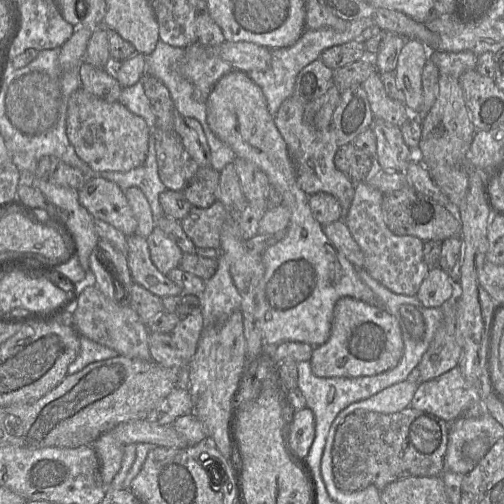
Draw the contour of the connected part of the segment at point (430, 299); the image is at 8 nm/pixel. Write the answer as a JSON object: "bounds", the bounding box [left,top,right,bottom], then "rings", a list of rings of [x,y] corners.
{"bounds":[416,267,453,307],"rings":[[[430,267],[416,296],[424,307],[441,307],[445,301],[452,297],[453,283],[440,267]]]}

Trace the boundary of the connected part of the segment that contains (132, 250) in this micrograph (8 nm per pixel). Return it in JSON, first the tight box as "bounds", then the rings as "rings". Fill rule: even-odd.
{"bounds":[126,234,183,298],"rings":[[[138,234],[127,236],[127,245],[126,258],[134,283],[160,298],[183,294],[182,288],[153,264],[146,238]]]}

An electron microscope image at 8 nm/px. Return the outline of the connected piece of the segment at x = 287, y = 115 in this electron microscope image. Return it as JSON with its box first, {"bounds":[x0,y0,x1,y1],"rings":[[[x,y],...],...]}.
{"bounds":[274,96,355,221],"rings":[[[295,96],[286,99],[274,115],[274,122],[283,137],[288,154],[295,167],[299,187],[308,195],[324,192],[333,195],[340,203],[342,221],[348,212],[353,197],[355,183],[334,162],[339,149],[334,130],[329,127],[321,130],[307,122],[304,117],[305,105]]]}

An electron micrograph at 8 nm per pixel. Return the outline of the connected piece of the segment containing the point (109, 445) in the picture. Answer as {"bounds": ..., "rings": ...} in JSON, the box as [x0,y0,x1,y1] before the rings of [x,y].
{"bounds":[92,432,125,484],"rings":[[[106,432],[100,435],[92,446],[100,462],[103,483],[110,484],[121,468],[125,445]]]}

